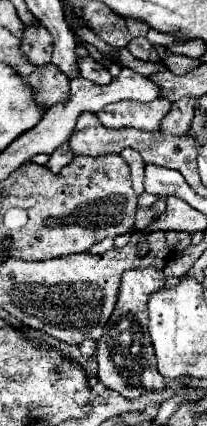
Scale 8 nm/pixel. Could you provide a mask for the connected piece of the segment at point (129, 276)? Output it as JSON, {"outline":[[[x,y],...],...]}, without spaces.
{"outline":[[[131,268],[123,272],[119,296],[111,318],[107,320],[107,328],[103,336],[97,340],[97,362],[99,362],[99,380],[105,386],[117,390],[125,398],[133,400],[143,394],[143,390],[161,390],[163,378],[155,368],[155,352],[149,338],[149,316],[147,316],[147,300],[149,296],[165,286],[165,274],[159,268]]]}

